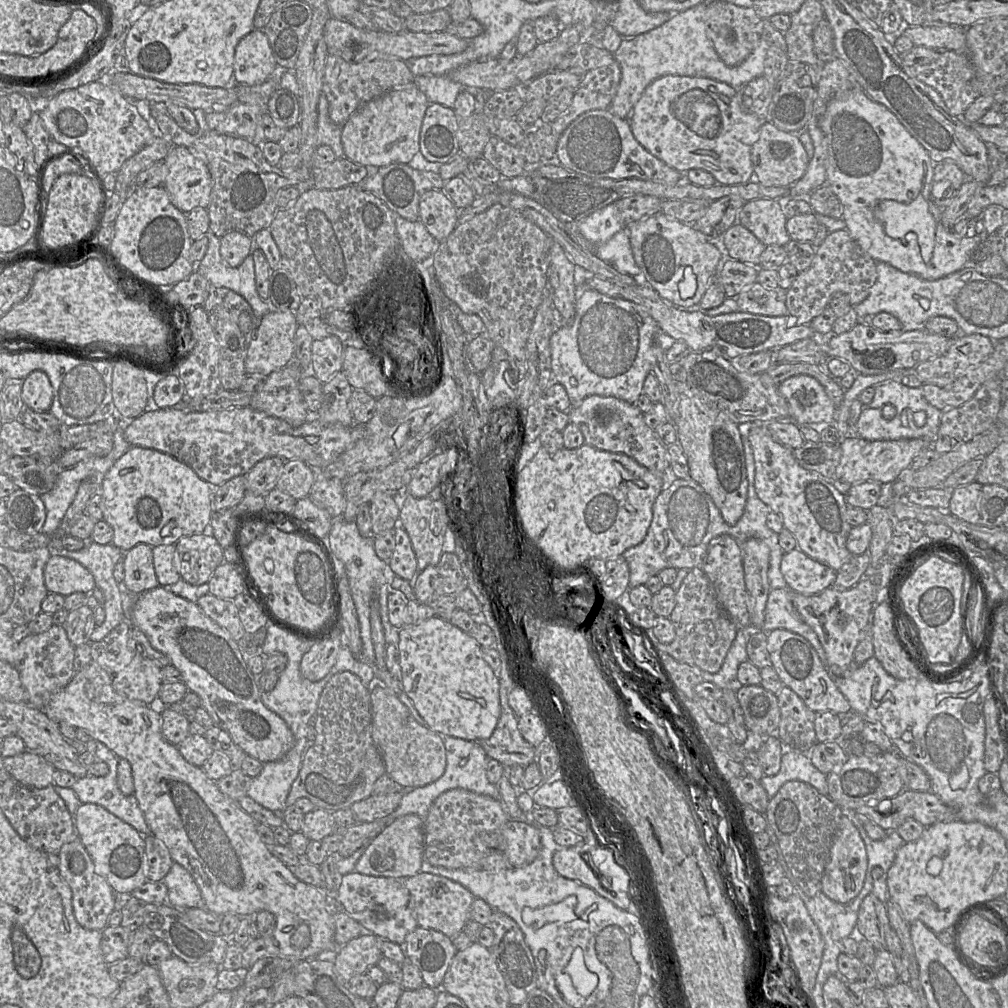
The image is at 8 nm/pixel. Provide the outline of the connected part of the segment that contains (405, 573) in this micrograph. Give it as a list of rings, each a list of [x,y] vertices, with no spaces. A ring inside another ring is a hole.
[[[399,519],[393,531],[395,548],[387,564],[395,576],[410,581],[417,570],[417,560],[410,538],[404,528],[399,525]]]

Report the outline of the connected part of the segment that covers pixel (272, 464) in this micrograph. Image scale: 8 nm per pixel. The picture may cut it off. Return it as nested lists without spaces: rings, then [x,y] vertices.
[[[267,457],[257,462],[245,475],[246,492],[265,496],[276,488],[284,462],[279,457]]]

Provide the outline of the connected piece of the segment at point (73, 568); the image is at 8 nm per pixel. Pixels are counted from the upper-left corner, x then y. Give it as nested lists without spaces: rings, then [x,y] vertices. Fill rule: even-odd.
[[[51,554],[44,567],[44,583],[49,593],[58,593],[63,596],[74,592],[90,593],[95,587],[91,572],[79,562],[57,554]]]

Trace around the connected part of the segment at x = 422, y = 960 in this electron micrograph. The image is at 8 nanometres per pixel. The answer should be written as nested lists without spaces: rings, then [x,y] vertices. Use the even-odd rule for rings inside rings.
[[[418,926],[407,937],[403,947],[407,961],[417,967],[424,985],[441,989],[444,976],[457,952],[451,938],[439,931]]]

